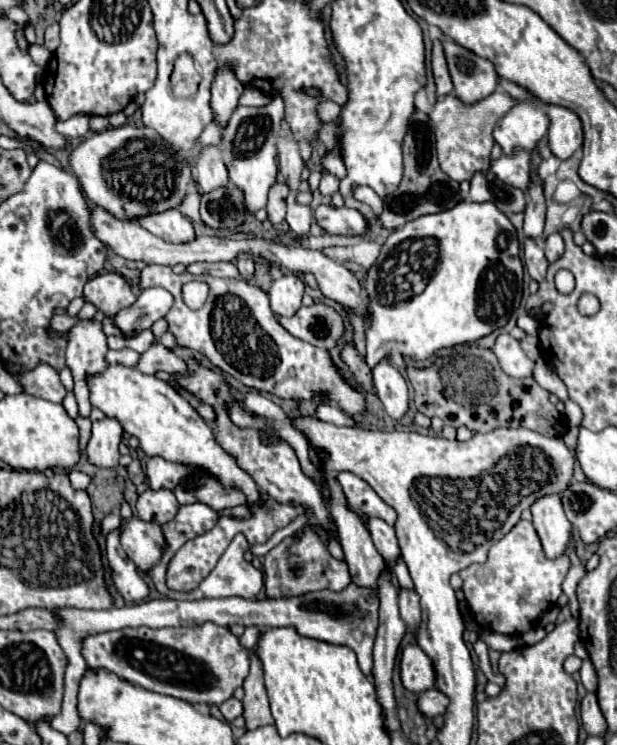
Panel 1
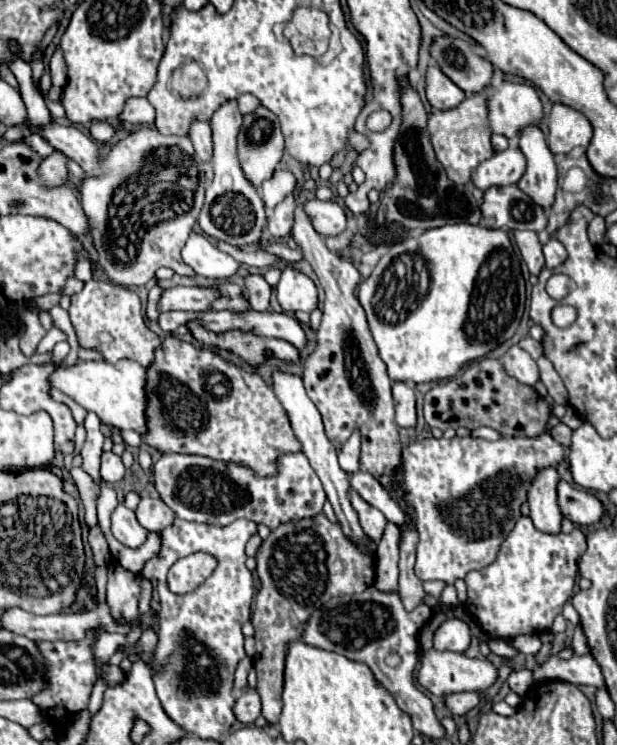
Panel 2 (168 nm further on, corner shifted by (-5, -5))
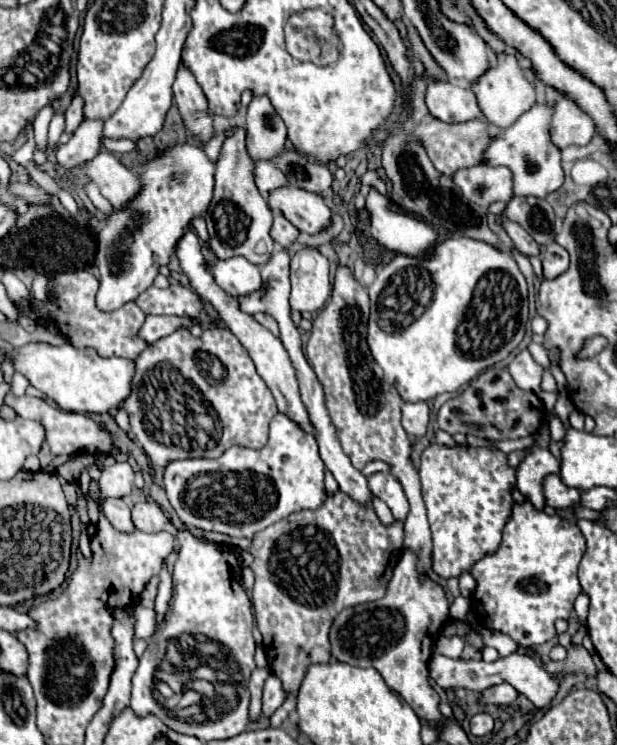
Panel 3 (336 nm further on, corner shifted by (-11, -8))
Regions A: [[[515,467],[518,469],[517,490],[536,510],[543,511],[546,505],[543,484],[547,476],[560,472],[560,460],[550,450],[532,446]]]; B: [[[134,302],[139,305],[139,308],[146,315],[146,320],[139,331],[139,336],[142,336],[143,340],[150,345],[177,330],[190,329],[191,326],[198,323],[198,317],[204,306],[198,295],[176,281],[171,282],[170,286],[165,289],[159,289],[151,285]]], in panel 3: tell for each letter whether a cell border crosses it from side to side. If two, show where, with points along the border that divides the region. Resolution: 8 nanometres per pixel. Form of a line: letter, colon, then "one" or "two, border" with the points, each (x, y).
A: one
B: two, border (146, 315), (175, 314), (197, 318)

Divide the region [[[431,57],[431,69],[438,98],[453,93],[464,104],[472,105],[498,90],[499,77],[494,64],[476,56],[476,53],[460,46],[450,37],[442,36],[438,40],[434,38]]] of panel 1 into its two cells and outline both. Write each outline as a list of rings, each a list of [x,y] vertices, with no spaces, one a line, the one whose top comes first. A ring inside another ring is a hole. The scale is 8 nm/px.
[[[450,37],[442,39],[453,95],[458,100],[472,105],[498,90],[499,77],[492,62],[476,56]]]
[[[442,37],[434,38],[432,48],[432,65],[431,69],[436,82],[436,92],[438,98],[453,93],[453,85],[451,82],[450,71],[445,60],[443,39]]]

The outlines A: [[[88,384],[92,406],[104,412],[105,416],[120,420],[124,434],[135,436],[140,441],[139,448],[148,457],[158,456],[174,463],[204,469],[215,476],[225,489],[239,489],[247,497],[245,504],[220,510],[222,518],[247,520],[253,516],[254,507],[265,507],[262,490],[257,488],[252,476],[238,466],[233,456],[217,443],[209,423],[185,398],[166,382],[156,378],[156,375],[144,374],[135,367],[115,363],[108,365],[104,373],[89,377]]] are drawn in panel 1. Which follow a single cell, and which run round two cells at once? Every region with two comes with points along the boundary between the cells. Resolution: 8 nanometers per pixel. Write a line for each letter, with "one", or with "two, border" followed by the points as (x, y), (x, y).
A: one

